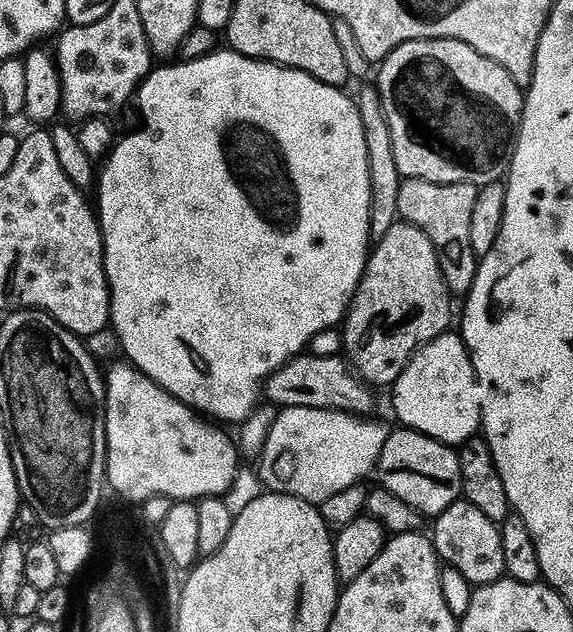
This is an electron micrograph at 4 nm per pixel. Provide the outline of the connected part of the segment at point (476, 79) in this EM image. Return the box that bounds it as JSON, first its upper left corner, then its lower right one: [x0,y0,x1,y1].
[375,40,525,184]

